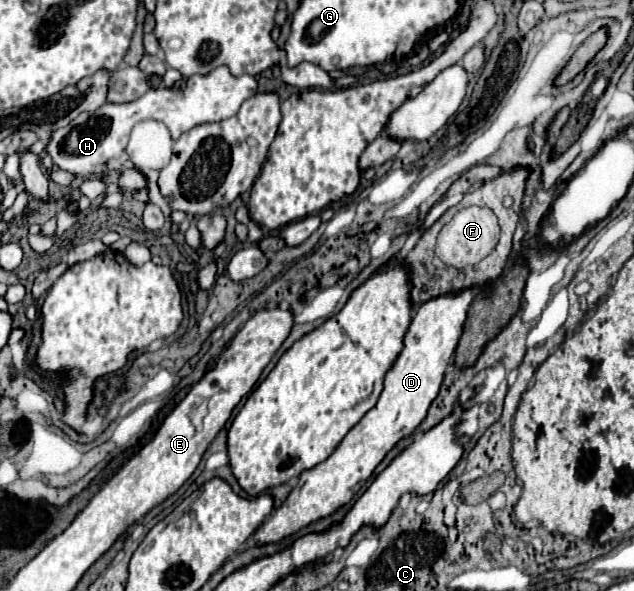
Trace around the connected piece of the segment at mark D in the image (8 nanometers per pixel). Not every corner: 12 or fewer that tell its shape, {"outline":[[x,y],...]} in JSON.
{"outline":[[473,289],[423,303],[377,405],[249,545],[347,505],[439,395]]}

